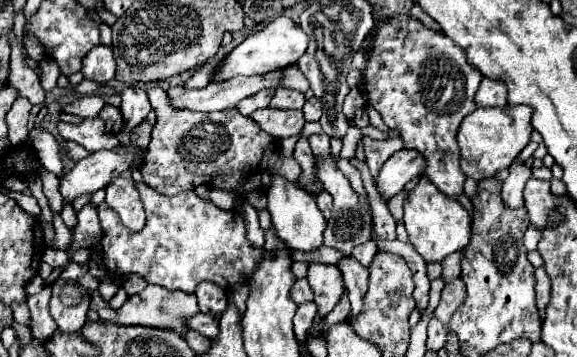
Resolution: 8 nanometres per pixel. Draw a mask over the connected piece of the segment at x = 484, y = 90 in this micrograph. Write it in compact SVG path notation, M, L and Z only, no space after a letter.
M483 77L475 93L477 107L507 107L507 85L499 79Z

